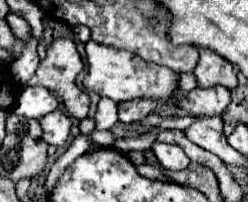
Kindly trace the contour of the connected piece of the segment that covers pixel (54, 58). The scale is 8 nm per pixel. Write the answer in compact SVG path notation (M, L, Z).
M71 38L55 40L49 48L45 60L41 60L37 74L31 84L43 86L61 98L65 110L73 118L85 118L89 112L89 96L77 88L75 78L83 70L83 60Z

